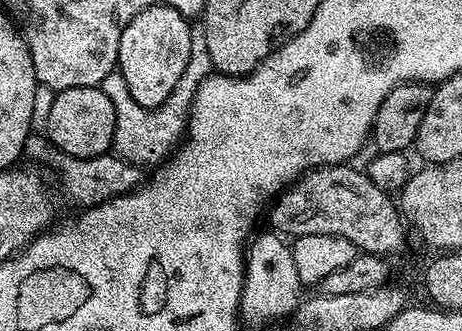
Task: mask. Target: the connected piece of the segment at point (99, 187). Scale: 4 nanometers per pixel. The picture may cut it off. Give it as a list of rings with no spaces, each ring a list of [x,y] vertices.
[[[39,132],[32,133],[31,137],[27,139],[25,154],[28,159],[31,157],[35,162],[48,162],[59,173],[60,188],[73,201],[80,202],[80,207],[83,208],[100,206],[102,202],[108,202],[110,198],[136,190],[145,178],[144,171],[140,167],[133,162],[126,162],[124,158],[118,157],[114,153],[108,152],[92,158],[67,155],[65,151],[52,145],[48,137]]]

